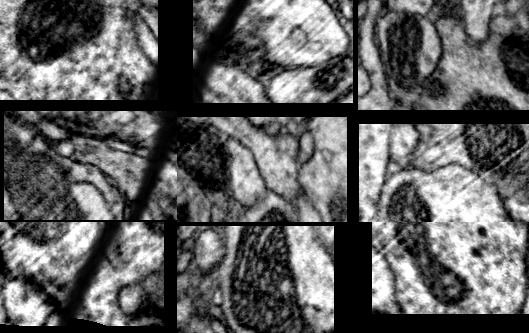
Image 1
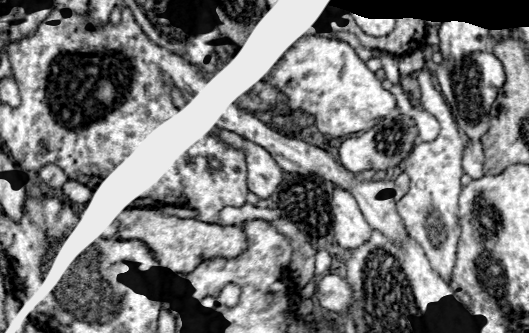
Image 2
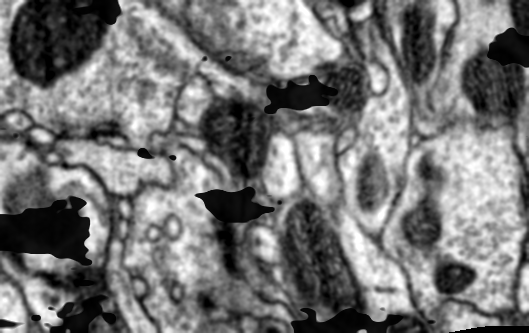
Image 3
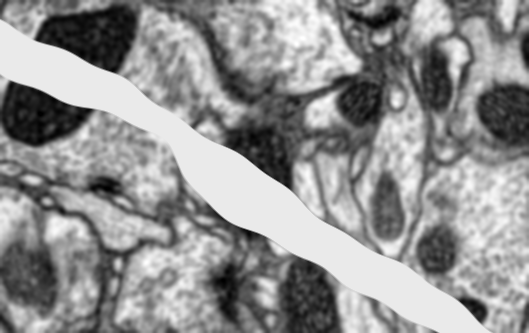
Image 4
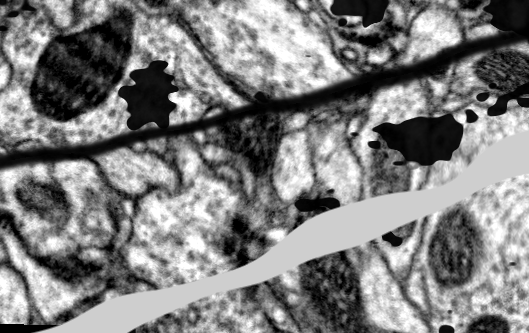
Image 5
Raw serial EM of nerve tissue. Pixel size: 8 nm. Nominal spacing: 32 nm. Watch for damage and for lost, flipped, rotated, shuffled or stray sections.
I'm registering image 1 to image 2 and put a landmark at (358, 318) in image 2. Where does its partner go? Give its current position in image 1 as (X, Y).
(227, 281)

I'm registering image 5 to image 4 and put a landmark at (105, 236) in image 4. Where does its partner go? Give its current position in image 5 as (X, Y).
(114, 177)

